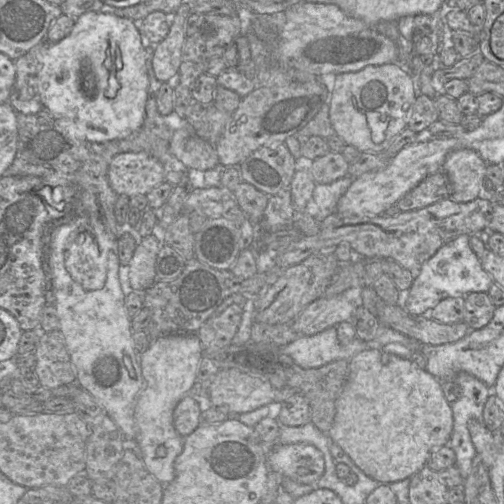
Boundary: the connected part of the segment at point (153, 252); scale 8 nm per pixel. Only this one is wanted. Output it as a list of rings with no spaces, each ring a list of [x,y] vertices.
[[[152,234],[141,238],[129,263],[129,282],[133,291],[143,293],[155,283],[155,265],[160,245]]]

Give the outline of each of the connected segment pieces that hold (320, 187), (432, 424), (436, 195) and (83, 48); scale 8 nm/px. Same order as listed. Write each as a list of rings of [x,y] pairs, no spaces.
[[[346,175],[329,184],[316,184],[313,191],[313,204],[317,209],[317,218],[322,221],[326,217],[336,214],[337,204],[353,182],[353,178]]]
[[[380,349],[364,350],[355,355],[349,364],[348,379],[336,401],[336,413],[333,426],[327,433],[330,441],[341,447],[367,476],[381,484],[388,484],[411,478],[414,474],[426,466],[431,454],[449,443],[453,429],[453,414],[451,405],[445,399],[442,383],[427,370],[418,367],[409,359],[404,359]]]
[[[441,169],[427,176],[397,204],[401,213],[419,210],[447,198],[451,198],[450,182]]]
[[[93,11],[85,12],[75,20],[73,29],[68,36],[64,37],[58,42],[52,43],[45,40],[38,45],[39,49],[36,52],[36,59],[38,61],[39,95],[44,109],[47,109],[51,113],[55,121],[60,125],[62,129],[65,129],[66,132],[70,135],[74,135],[75,137],[82,137],[83,139],[91,142],[105,142],[126,138],[141,128],[145,118],[149,80],[146,68],[143,38],[135,26],[134,21],[110,13],[100,13]]]

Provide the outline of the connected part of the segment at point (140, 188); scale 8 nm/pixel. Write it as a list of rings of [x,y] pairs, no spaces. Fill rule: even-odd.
[[[146,152],[120,153],[108,168],[108,181],[117,196],[147,195],[164,179],[162,164]]]

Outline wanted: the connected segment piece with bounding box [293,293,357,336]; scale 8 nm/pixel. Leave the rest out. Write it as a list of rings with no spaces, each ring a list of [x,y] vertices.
[[[341,294],[314,300],[293,322],[299,336],[312,336],[327,328],[349,321],[357,306]]]

